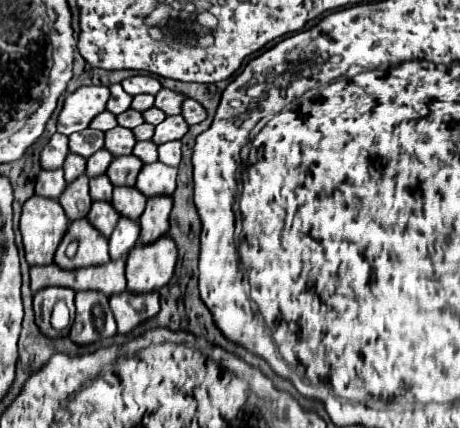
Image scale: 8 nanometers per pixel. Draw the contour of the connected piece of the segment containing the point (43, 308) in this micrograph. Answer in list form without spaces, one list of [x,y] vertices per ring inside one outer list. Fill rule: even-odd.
[[[53,288],[53,290],[41,290],[41,294],[33,296],[33,310],[35,310],[35,324],[39,326],[39,330],[47,336],[47,338],[59,338],[65,336],[65,332],[57,332],[49,318],[51,318],[51,310],[55,306],[55,302],[63,300],[71,312],[75,312],[73,306],[73,290],[65,290],[65,288]]]

